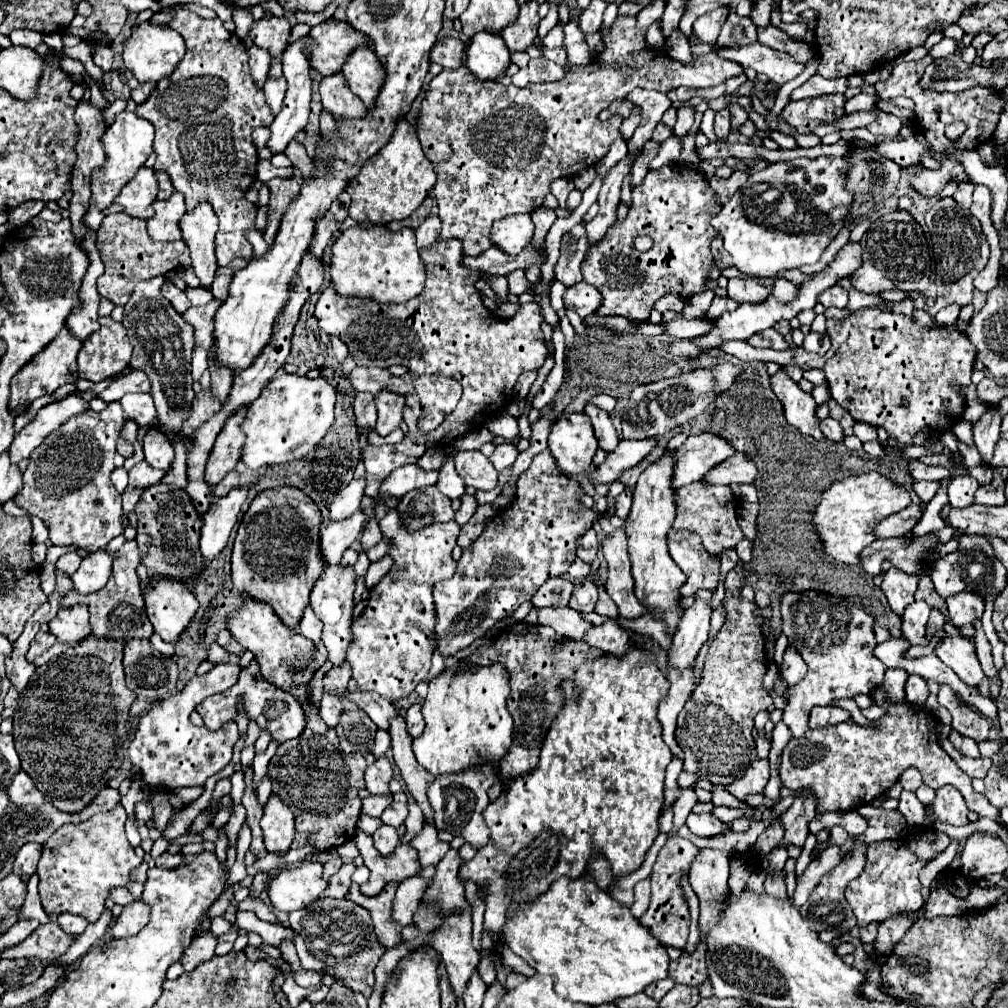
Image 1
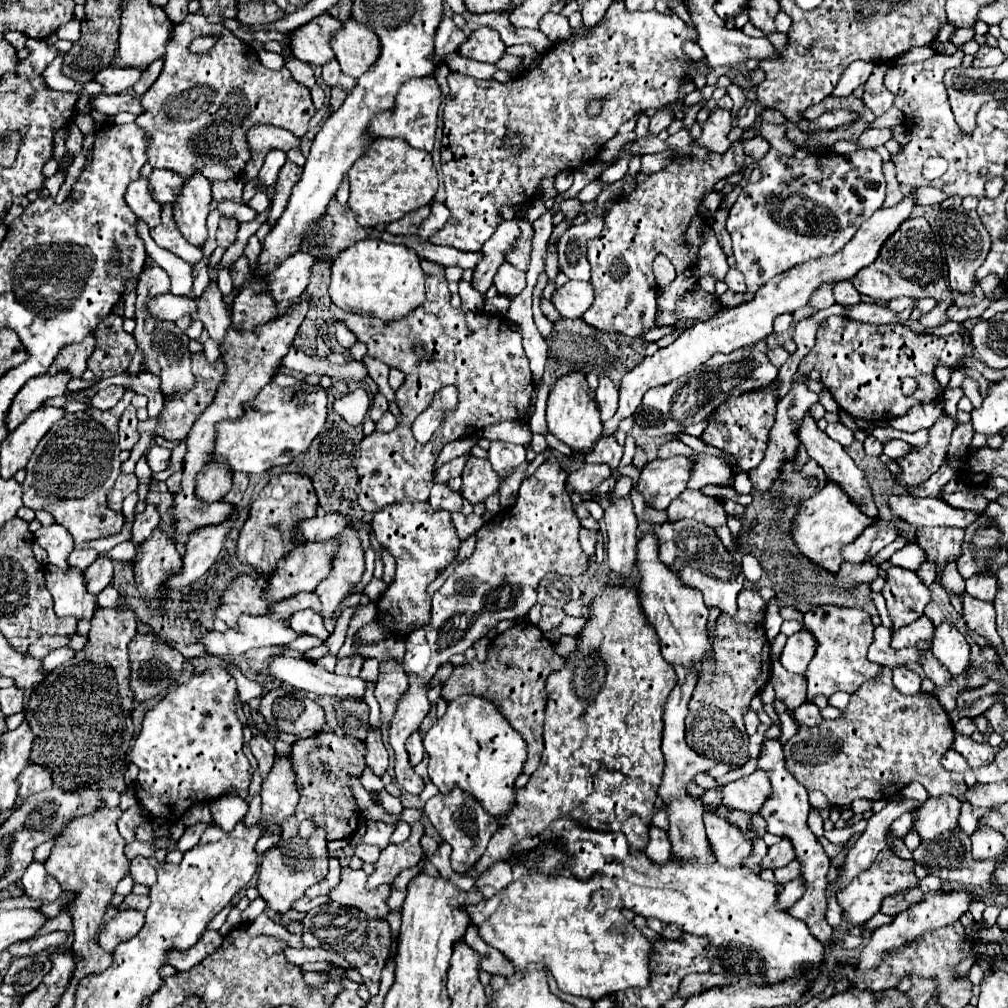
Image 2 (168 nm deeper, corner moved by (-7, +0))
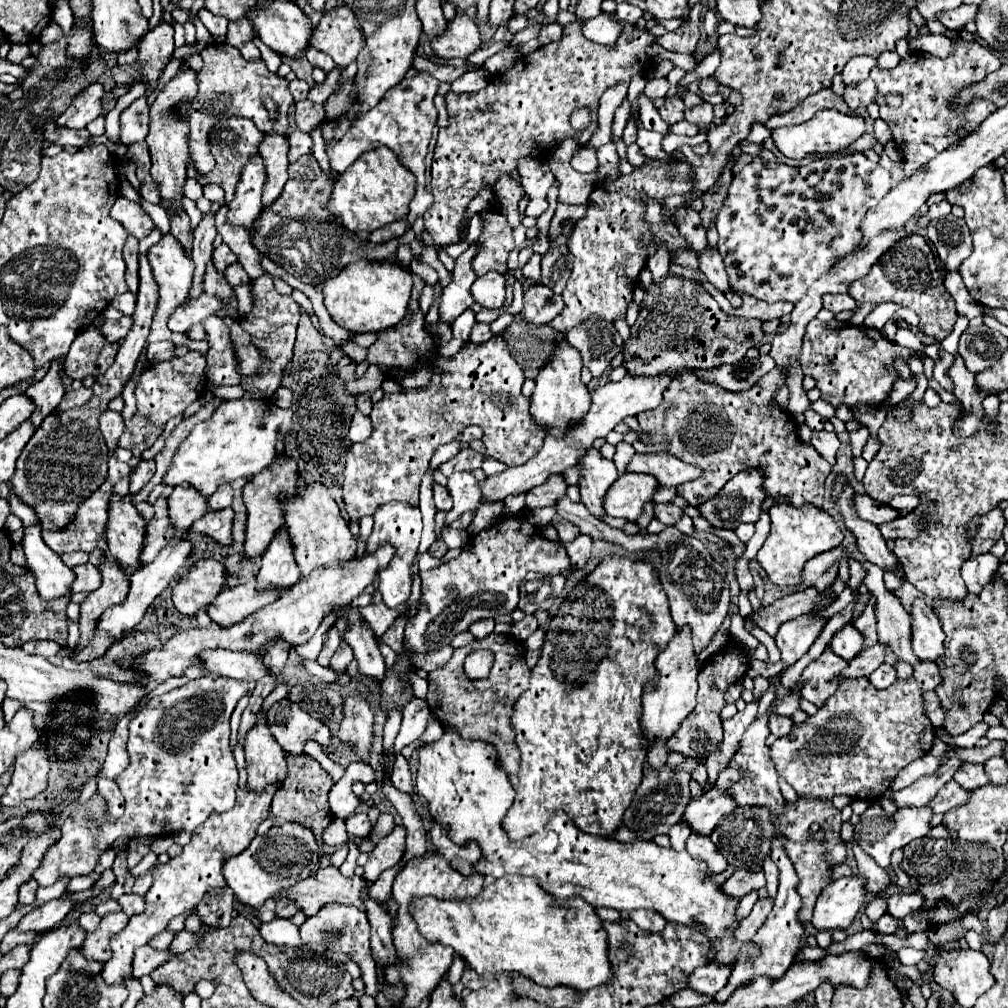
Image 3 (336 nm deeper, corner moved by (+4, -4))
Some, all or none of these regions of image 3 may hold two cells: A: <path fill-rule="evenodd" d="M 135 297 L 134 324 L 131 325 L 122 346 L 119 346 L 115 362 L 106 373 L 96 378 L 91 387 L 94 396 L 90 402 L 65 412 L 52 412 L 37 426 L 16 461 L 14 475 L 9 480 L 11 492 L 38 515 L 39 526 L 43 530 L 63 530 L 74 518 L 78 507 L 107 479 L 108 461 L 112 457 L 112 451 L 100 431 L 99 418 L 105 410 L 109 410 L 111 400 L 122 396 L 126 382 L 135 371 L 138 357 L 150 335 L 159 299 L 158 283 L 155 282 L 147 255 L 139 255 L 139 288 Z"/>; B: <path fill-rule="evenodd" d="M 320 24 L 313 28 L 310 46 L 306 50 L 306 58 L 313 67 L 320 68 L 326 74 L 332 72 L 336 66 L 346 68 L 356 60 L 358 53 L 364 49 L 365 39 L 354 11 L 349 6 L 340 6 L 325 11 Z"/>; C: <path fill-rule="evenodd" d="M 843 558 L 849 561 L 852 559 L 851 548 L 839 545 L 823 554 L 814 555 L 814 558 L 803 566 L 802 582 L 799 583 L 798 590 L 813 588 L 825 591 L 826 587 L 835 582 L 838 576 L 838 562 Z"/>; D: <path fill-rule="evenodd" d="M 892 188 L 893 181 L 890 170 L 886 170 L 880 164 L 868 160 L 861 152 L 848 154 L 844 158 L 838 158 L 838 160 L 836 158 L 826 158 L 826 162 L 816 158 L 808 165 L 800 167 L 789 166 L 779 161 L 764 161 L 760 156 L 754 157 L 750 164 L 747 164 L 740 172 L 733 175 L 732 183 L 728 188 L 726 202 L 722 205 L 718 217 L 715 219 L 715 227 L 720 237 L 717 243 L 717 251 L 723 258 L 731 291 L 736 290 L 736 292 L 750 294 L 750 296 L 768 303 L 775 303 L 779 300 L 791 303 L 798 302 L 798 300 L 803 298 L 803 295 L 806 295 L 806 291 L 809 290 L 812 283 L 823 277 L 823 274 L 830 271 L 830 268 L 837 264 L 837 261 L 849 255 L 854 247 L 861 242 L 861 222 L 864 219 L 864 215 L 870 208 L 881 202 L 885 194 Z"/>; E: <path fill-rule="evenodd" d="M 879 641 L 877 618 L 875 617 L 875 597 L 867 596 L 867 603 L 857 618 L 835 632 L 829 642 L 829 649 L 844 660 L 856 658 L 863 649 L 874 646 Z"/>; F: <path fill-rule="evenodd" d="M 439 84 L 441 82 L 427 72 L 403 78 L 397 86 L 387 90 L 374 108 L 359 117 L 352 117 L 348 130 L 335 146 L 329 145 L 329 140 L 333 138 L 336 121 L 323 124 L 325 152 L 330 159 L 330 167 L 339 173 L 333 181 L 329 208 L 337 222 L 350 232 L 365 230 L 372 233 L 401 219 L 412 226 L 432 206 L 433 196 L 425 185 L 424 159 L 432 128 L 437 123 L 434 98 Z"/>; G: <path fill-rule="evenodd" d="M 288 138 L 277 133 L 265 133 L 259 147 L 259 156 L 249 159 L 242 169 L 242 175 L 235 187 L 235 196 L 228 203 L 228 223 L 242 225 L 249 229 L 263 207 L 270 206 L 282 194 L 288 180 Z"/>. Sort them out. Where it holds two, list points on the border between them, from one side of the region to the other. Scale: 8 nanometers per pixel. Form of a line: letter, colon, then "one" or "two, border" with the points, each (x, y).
A: one
B: two, border (310, 46), (312, 45), (326, 53), (336, 65)
C: one
D: one
E: two, border (852, 622), (863, 638), (863, 648)
F: two, border (339, 174), (362, 153), (387, 145), (415, 177), (414, 195), (405, 218)
G: two, border (258, 156), (263, 161), (266, 175), (261, 194), (263, 206)

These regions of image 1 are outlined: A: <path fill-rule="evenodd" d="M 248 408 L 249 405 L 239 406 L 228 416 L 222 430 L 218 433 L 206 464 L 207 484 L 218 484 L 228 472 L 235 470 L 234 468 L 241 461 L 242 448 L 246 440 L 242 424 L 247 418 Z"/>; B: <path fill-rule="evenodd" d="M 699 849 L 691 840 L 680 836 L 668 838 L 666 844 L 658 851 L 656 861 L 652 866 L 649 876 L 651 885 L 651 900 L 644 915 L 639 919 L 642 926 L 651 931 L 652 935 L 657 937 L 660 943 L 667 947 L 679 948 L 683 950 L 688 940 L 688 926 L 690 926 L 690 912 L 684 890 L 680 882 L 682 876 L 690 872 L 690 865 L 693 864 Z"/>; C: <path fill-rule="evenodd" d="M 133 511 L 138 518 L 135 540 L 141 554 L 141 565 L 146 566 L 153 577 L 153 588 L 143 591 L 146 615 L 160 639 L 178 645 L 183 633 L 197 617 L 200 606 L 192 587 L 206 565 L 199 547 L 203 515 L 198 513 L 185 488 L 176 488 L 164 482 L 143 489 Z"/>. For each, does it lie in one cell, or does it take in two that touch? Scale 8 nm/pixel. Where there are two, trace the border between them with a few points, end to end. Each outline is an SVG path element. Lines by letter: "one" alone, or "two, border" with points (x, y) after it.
A: one
B: one
C: two, border (153, 577), (182, 581), (191, 588)

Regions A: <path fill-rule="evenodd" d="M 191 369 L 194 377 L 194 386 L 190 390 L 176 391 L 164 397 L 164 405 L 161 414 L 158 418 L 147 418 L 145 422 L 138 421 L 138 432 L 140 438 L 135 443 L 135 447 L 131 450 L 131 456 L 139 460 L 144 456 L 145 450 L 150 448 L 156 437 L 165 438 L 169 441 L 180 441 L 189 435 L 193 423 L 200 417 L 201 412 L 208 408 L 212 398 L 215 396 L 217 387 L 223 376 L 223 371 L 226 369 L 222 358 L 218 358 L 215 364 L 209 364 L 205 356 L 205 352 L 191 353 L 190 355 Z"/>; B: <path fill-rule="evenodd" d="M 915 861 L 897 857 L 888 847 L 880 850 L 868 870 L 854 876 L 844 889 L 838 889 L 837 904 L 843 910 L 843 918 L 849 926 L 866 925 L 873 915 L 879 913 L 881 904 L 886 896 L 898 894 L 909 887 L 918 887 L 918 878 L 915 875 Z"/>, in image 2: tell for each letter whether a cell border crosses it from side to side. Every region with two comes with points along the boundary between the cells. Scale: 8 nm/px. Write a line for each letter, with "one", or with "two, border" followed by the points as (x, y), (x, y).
A: one
B: one

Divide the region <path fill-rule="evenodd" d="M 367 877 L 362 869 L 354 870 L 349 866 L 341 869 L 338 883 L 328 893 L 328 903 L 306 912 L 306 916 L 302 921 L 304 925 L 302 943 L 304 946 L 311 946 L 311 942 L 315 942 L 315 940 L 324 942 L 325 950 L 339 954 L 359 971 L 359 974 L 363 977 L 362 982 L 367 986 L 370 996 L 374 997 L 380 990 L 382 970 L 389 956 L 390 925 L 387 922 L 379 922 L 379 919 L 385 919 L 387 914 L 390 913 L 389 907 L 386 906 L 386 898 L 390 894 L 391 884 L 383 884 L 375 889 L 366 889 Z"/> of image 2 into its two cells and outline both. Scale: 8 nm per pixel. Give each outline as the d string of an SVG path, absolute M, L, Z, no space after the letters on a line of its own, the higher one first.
M343 867L338 883L328 893L328 903L358 908L368 918L385 919L390 913L389 907L386 906L386 898L390 894L391 884L366 889L367 877L362 869Z
M325 903L306 912L302 921L302 943L304 946L311 946L311 942L315 940L324 942L325 950L339 954L359 971L370 996L374 997L380 990L382 970L388 960L390 946L390 925L379 922L379 919L368 918L358 908Z

